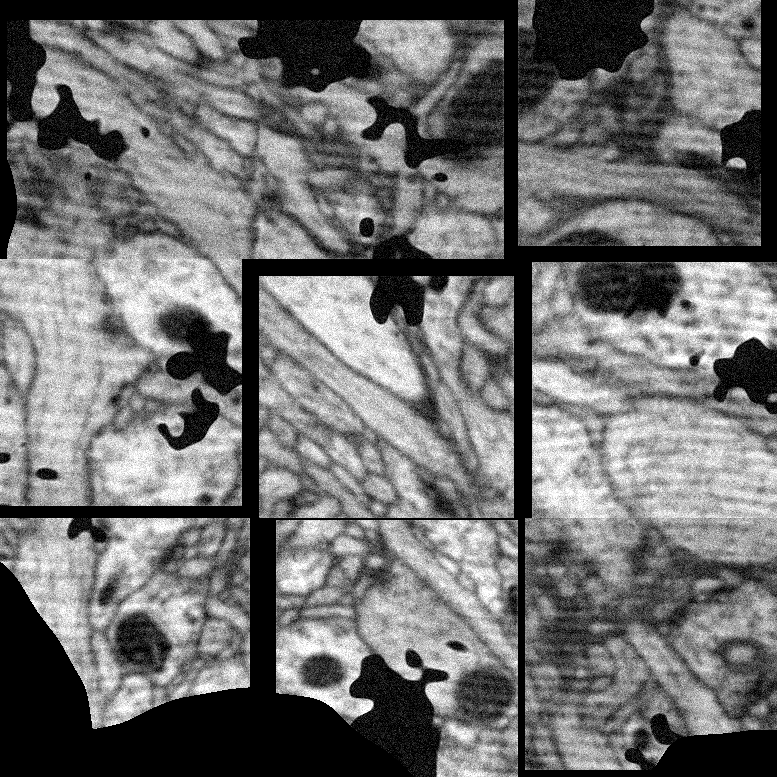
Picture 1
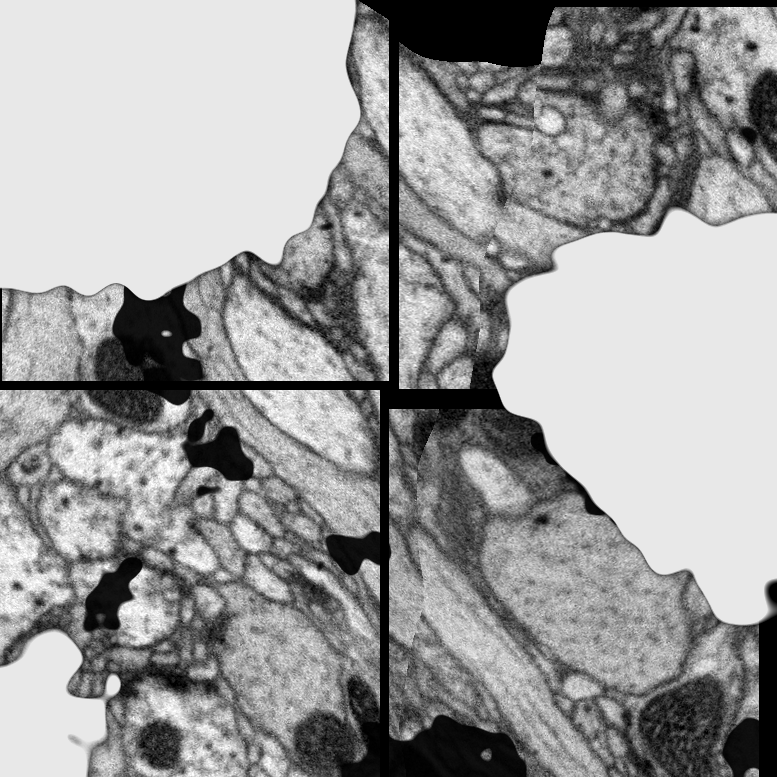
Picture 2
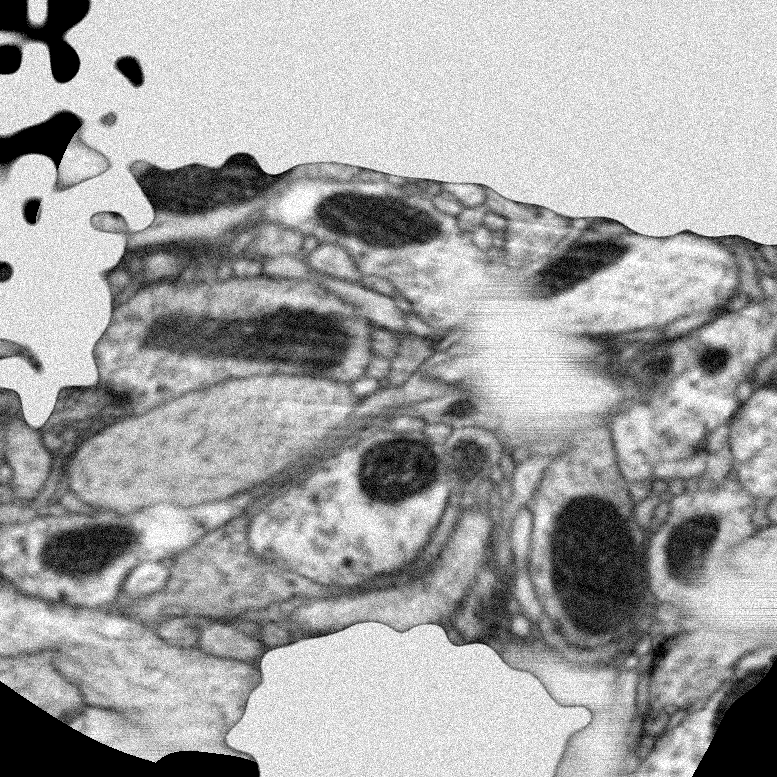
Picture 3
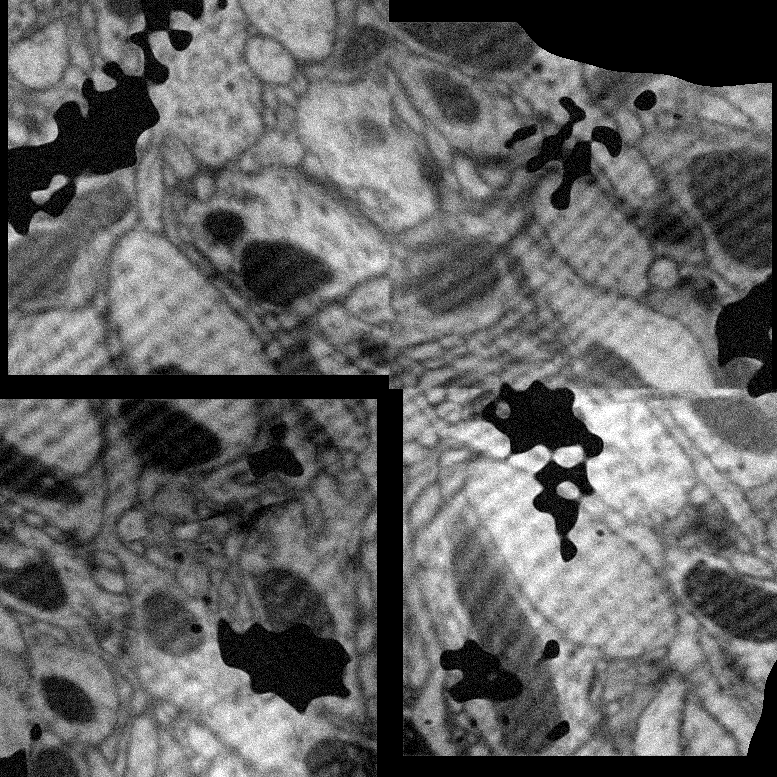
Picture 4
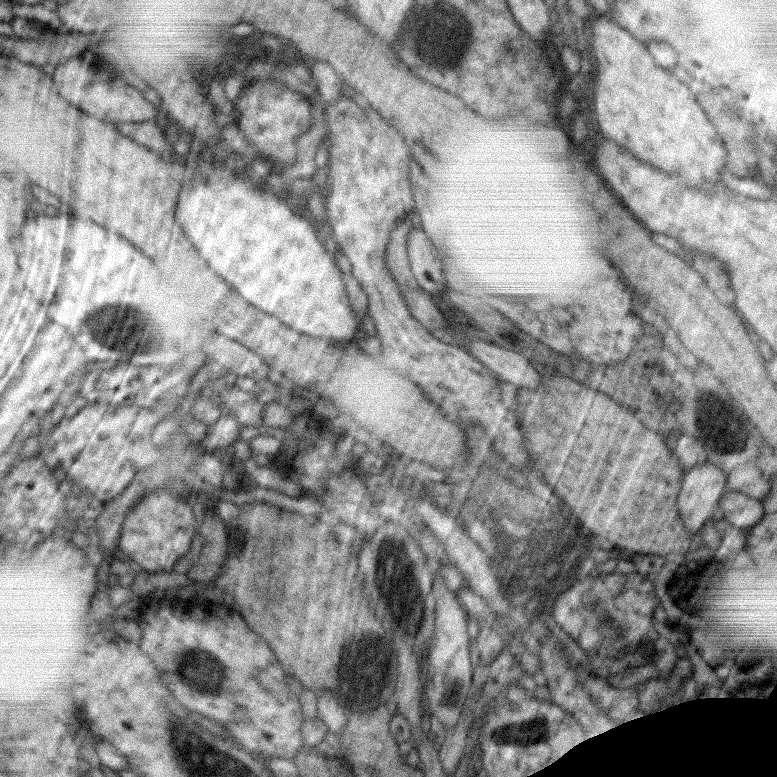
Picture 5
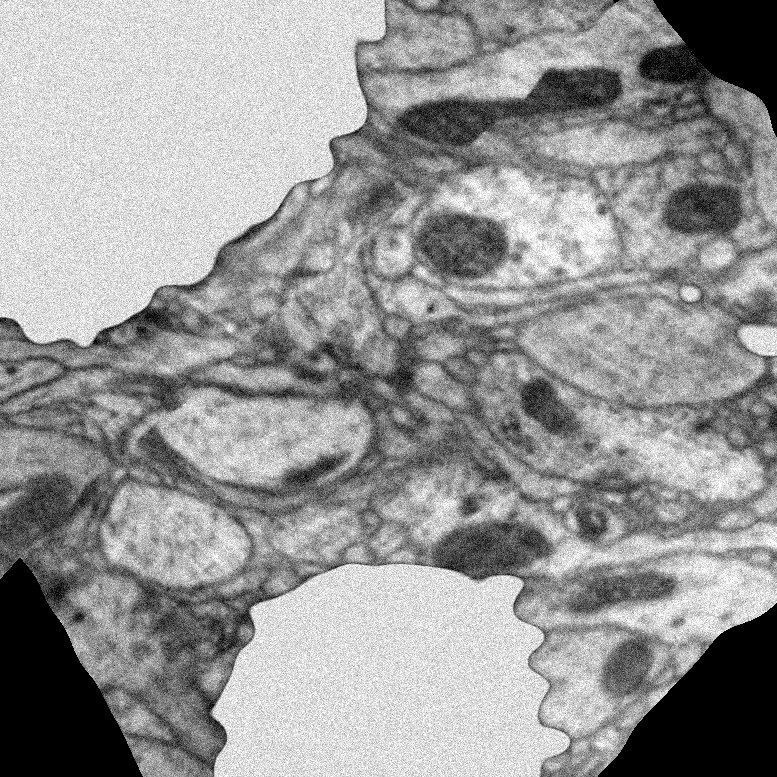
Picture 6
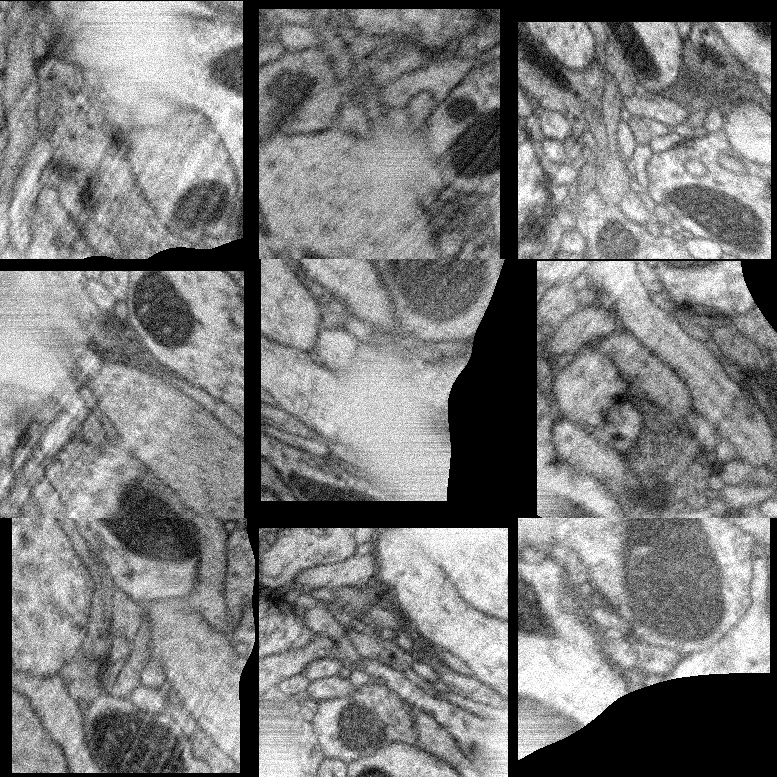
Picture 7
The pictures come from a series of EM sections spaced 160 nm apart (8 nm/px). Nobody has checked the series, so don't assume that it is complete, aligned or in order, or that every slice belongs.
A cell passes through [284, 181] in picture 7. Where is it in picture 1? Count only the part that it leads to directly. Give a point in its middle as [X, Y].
[327, 294]

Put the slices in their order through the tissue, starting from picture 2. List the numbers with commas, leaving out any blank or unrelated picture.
2, 5, 1, 6, 3, 4, 7

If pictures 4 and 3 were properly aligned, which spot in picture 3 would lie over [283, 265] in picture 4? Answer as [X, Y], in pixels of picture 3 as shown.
[650, 393]

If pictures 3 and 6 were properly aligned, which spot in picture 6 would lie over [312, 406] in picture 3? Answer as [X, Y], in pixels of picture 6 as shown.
[545, 354]

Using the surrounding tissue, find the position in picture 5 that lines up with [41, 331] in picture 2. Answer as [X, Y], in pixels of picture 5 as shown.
[12, 315]

